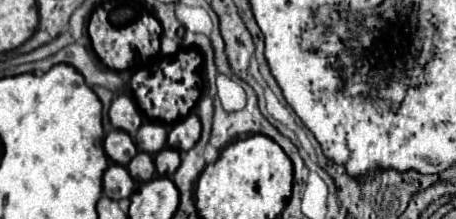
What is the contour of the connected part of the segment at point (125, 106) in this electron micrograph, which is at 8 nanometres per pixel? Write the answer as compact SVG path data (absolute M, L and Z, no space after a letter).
M117 95L109 109L109 121L115 129L125 131L133 137L133 133L137 133L143 123L143 115L129 95Z

